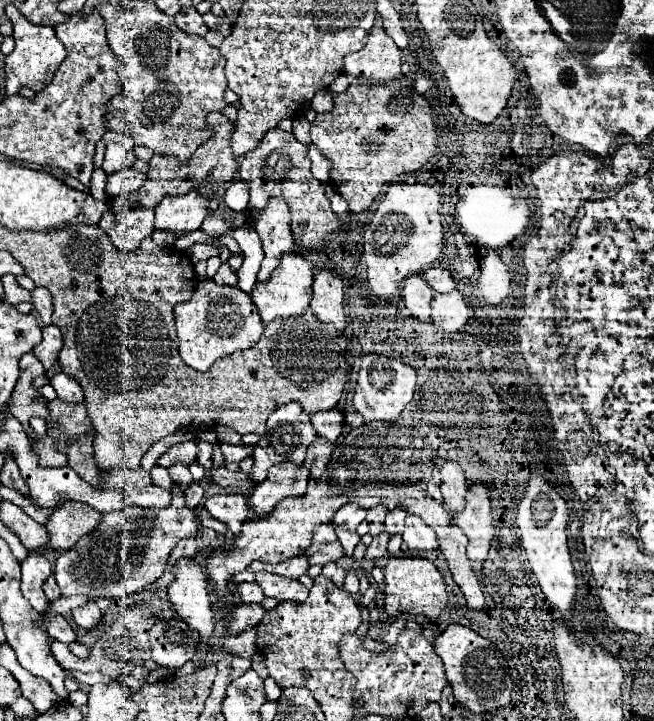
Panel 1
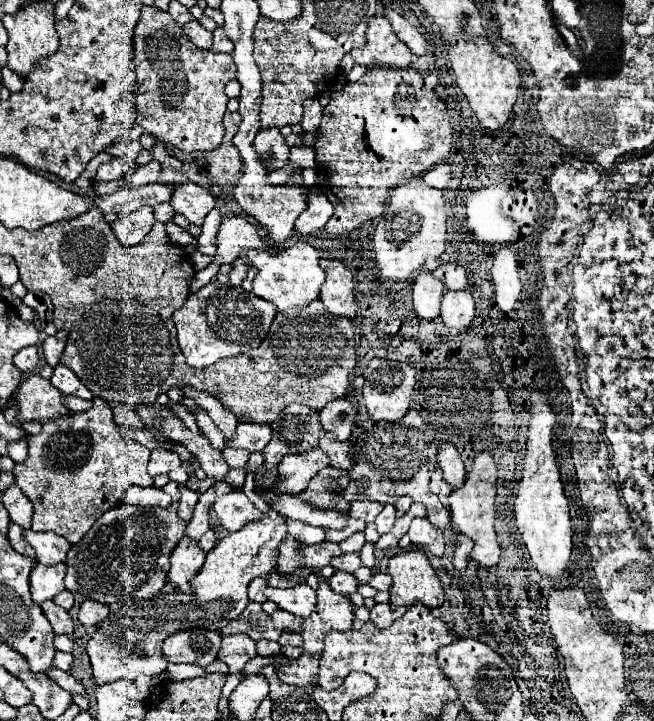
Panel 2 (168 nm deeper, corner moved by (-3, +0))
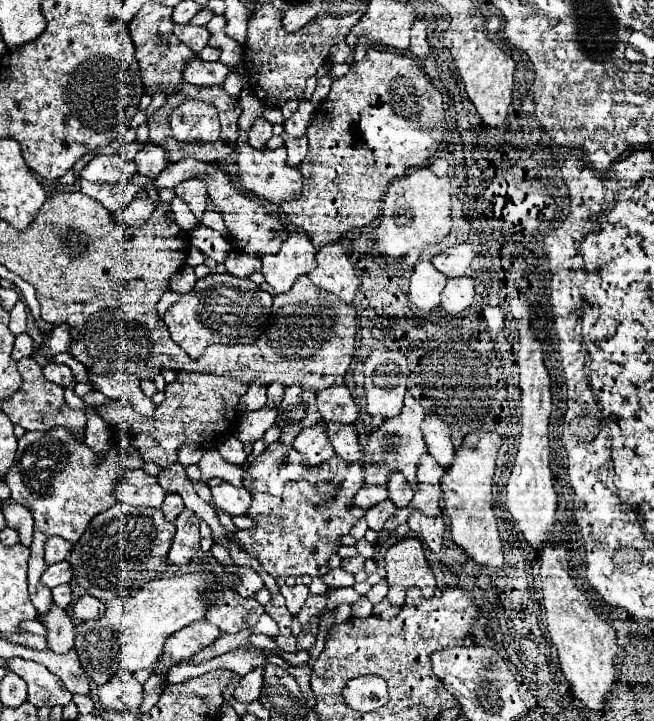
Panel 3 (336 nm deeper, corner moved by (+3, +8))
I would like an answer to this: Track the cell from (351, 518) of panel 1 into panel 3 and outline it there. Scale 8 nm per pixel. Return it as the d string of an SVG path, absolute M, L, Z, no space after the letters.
M362 486L354 496L354 504L362 510L370 510L378 502L388 498L388 490L384 486Z

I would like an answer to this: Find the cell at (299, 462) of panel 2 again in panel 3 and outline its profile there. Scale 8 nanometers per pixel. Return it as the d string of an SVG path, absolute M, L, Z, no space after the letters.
M318 422L312 428L302 430L302 434L298 434L298 438L294 440L292 448L296 448L306 458L308 466L322 464L334 456L334 450L330 448L330 442L328 442L322 422Z

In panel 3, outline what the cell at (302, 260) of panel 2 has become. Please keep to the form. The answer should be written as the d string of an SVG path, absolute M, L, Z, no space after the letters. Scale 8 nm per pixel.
M290 234L282 244L280 252L262 256L262 274L266 282L274 288L274 294L286 294L300 276L314 270L314 254L318 250L306 234Z

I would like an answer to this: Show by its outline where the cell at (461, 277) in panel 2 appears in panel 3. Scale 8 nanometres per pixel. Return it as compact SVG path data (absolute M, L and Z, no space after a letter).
M460 244L460 246L448 248L440 254L436 254L432 258L432 264L448 278L456 278L456 276L466 276L466 270L470 268L474 256L476 254L470 244Z

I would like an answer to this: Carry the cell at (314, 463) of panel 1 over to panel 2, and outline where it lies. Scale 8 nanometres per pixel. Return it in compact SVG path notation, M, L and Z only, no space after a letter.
M324 432L320 436L320 448L328 454L330 458L330 466L334 468L342 468L342 470L352 470L354 466L354 460L350 458L350 448L348 448L348 442L342 442L338 440L334 434L330 432Z

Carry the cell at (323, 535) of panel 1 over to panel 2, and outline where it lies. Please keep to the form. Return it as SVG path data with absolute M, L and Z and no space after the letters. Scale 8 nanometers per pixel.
M354 534L346 542L340 542L340 548L342 548L342 552L360 552L364 544L366 544L364 534Z

